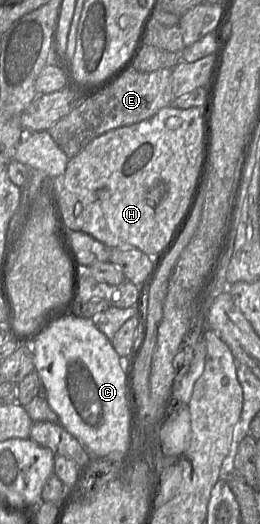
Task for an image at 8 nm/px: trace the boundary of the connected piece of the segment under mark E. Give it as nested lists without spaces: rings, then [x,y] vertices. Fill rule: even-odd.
[[[134,67],[130,68],[109,88],[92,97],[81,99],[78,106],[48,130],[49,134],[71,159],[100,135],[153,117],[162,108],[172,105],[176,98],[172,91],[171,70],[142,72]]]

